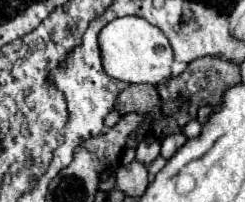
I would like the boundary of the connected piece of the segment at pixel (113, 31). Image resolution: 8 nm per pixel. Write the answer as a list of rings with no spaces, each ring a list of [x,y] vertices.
[[[140,17],[114,19],[102,29],[98,41],[102,49],[104,69],[110,77],[126,83],[150,83],[150,85],[158,85],[170,79],[170,65],[174,61],[170,43],[166,35],[158,27],[150,25],[146,19]]]

